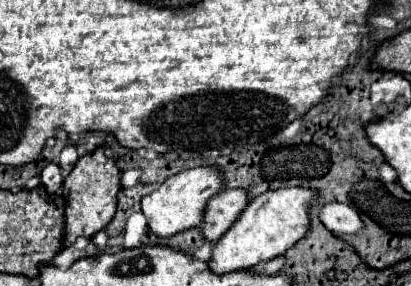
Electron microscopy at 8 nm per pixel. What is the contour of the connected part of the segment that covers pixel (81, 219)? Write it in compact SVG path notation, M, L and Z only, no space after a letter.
M97 147L93 153L83 155L75 169L63 181L63 193L67 197L65 207L65 245L71 245L77 237L91 237L97 231L105 229L117 209L117 193L121 189L121 171L115 157L105 155L105 147Z

